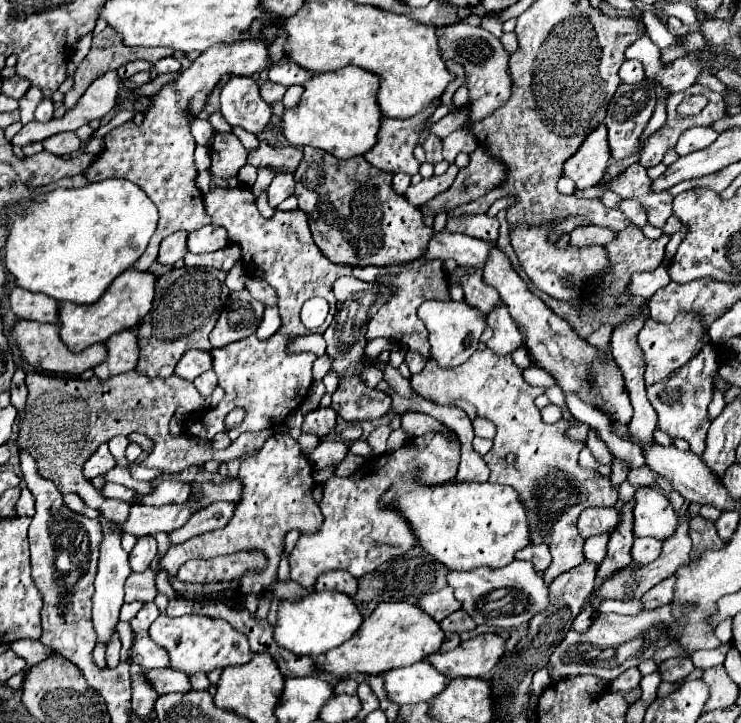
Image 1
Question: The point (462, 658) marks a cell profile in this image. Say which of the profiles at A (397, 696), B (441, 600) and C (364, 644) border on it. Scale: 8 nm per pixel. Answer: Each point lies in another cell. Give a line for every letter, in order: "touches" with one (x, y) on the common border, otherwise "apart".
A: touches (438, 669)
B: apart
C: touches (431, 654)

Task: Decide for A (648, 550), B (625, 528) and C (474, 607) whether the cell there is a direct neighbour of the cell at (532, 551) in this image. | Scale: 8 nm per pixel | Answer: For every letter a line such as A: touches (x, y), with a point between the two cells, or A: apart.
A: apart
B: apart
C: touches (532, 564)

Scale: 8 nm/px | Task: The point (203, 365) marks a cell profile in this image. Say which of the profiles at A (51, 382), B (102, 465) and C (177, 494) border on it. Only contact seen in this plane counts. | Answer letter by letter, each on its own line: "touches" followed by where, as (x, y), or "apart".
A: touches (182, 377)
B: apart
C: apart

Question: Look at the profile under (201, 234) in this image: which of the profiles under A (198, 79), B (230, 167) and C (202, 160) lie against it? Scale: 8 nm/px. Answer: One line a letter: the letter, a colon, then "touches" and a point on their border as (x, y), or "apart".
A: touches (199, 228)
B: apart
C: apart

